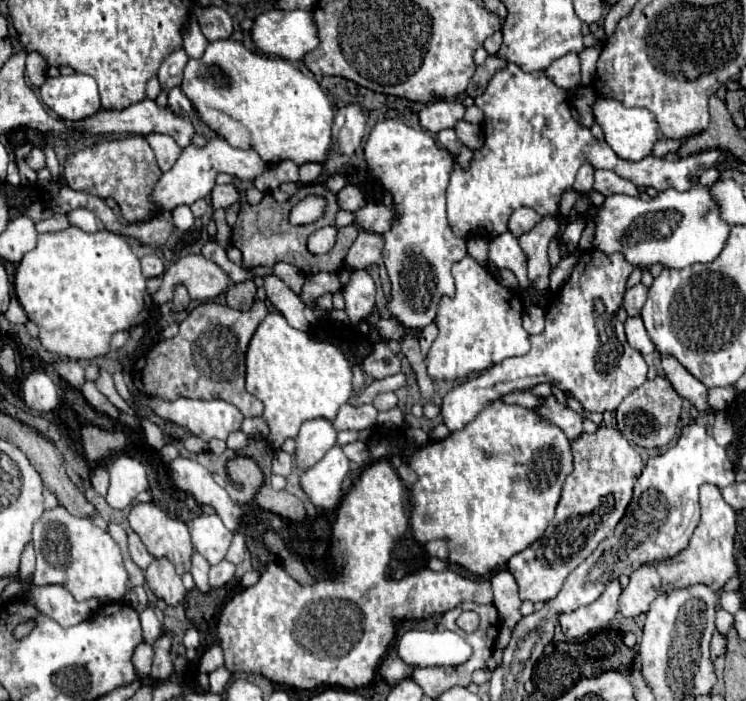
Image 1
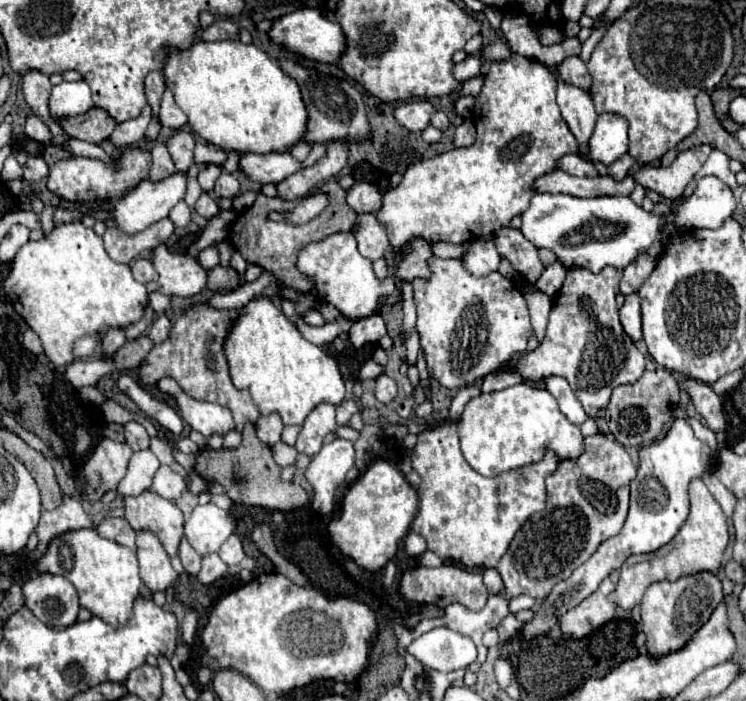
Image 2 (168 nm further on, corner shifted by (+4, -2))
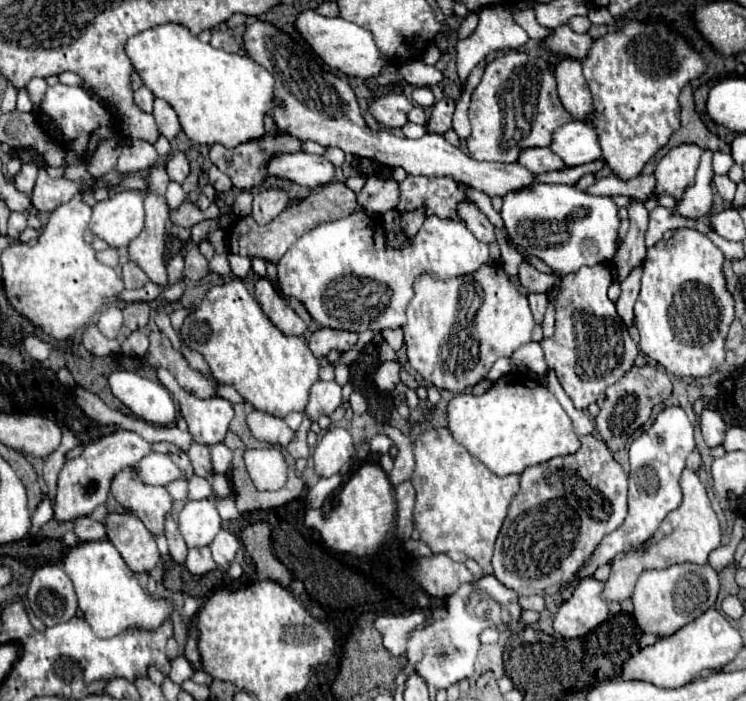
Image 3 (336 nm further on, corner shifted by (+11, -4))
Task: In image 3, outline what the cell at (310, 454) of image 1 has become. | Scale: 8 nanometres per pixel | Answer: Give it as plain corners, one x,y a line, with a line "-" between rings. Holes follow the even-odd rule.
318,379
310,389
310,401
306,405
306,415
318,419
320,415
330,415
342,399
342,389
336,381

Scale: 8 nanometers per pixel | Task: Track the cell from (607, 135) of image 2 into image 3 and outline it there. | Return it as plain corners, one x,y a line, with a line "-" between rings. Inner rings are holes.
570,121
558,127
552,133
552,143
548,149
556,153
566,163
566,167
592,163
602,157
598,133
584,121

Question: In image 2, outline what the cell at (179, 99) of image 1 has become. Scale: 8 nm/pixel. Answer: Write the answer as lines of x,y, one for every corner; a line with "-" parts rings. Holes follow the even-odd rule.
165,89
163,99
161,99
161,111
159,111
161,125
169,129
181,129
187,123
187,115
181,111
181,107
175,103
175,97
171,89

